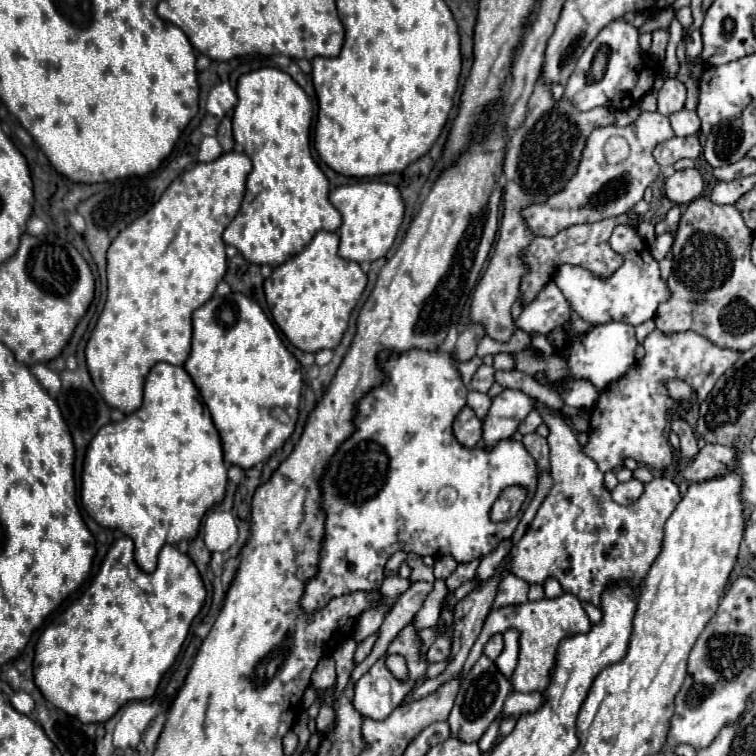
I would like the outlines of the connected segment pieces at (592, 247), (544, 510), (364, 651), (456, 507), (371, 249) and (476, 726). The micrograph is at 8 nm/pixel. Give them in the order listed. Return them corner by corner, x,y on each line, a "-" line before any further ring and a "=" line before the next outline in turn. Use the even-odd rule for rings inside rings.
617,215
615,219
605,219
605,221
591,223
591,225
575,225
575,227
563,229
563,231
557,233
555,237
533,237
533,241
531,241
531,243
523,249
523,253
521,253
521,259
523,259
525,265
527,265
527,273
523,275
521,287
519,287
519,297
521,297
523,307
529,305
549,281
553,281
555,271
557,271
559,265
563,265
563,263
585,267
587,271
591,271
593,275
597,275
597,277
601,277
601,279
605,279
607,275
613,275
613,273
623,265
623,257
617,255
617,253
609,247
609,237
611,237
613,229
615,229
617,225
623,225
623,223
637,225
639,221
637,221
637,219
631,219
631,217
627,217
627,215
=
535,401
535,409
541,413
543,423
549,429
549,449
551,449
551,473
555,479
555,485
543,505
539,507
533,523
529,525
523,539
511,547
507,569
509,573
525,579
527,583
545,583
547,577
555,577
563,591
577,595
581,601
591,601
595,607
601,607
601,593
611,583
633,583
639,585
643,577
647,575
651,563
661,551
663,543
663,525
681,501
679,487
667,479
667,477
655,477
653,481
645,483
643,495
631,503
631,505
619,505
611,499
611,493
603,485
603,473
595,465
593,459
589,459
575,437
575,431
565,423
565,419
551,411
545,403
=
371,635
371,637
367,637
367,639
357,647
357,651
355,651
355,659
353,659
355,665
359,665
359,663
361,663
369,653
371,653
375,639
377,639
377,635
=
409,351
389,359
387,355
381,355
381,367
389,381
375,387
359,401
359,415
355,423
357,431
339,447
325,477
321,479
323,509
327,511
327,537
321,549
319,573
307,583
305,595
301,599
301,605
307,613
325,607
329,599
337,595
379,589
385,563
395,551
417,553
421,557
431,555
435,559
441,555
451,555
457,563
469,563
489,555
503,539
513,535
527,505
535,497
537,463
521,443
505,439
491,451
477,451
467,449
455,441
451,425
455,415
465,405
467,387
463,385
455,369
455,361
449,353
-
439,383
451,383
451,391
439,391
-
509,485
523,485
527,489
527,501
519,515
509,521
495,523
489,519
491,505
=
357,181
353,185
335,187
329,195
329,201
343,217
343,223
339,227
339,255
355,263
385,257
395,241
405,213
405,205
397,187
381,181
=
481,655
479,661
469,671
469,675
463,679
459,687
459,695
455,697
455,705
447,721
451,727
451,737
457,737
465,743
477,743
483,731
487,731
491,721
501,713
503,701
509,693
511,693
511,683
503,677
503,673
487,655

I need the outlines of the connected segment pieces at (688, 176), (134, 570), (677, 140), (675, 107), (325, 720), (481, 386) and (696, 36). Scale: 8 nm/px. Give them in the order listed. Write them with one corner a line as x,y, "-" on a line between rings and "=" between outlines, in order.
697,169
675,171
665,179
665,197
677,205
687,205
703,193
703,179
=
123,537
107,551
99,573
83,595
73,601
41,633
35,645
33,673
43,697
81,723
105,723
127,701
143,701
155,695
163,673
173,665
187,637
189,625
201,611
205,587
193,561
173,545
165,545
153,573
143,573
133,561
133,541
=
689,135
689,137
673,137
669,141
663,141
661,145
655,147
653,155
655,155
655,161
661,165
661,167
671,167
675,161
679,159
697,159
701,153
701,143
695,135
=
669,77
661,87
661,91
657,93
657,111
661,115
671,115
675,111
681,111
685,105
685,93
687,93
685,85
679,79
=
323,705
321,711
319,711
319,715
317,715
317,729
319,729
321,733
325,733
325,731
329,731
333,725
335,725
335,709
333,709
331,705
=
481,365
475,371
475,375
473,375
471,383
469,383
469,389
479,391
479,393
487,393
493,383
495,383
495,369
491,365
=
693,31
689,41
687,41
687,59
699,57
703,51
703,43
701,43
701,31

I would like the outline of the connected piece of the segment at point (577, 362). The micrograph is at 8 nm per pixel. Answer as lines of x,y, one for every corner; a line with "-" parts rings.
567,321
565,325
551,331
547,335
547,339
551,341
555,353
567,361
567,373
569,375
559,381
561,385
565,381
571,381
571,379
585,379
597,391
605,391
615,379
623,377
629,371
629,367
635,363
637,339
635,339
635,327
631,327
629,323
611,321
611,323
595,325
587,333
573,335
571,333
571,321

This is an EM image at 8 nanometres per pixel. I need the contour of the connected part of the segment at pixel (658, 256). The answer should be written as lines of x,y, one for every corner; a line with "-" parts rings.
669,233
660,235
659,240
655,240
655,242
649,247
651,257
653,257
655,261
665,259
665,257
669,255
669,251
671,251
671,243
673,243
673,237
671,237

